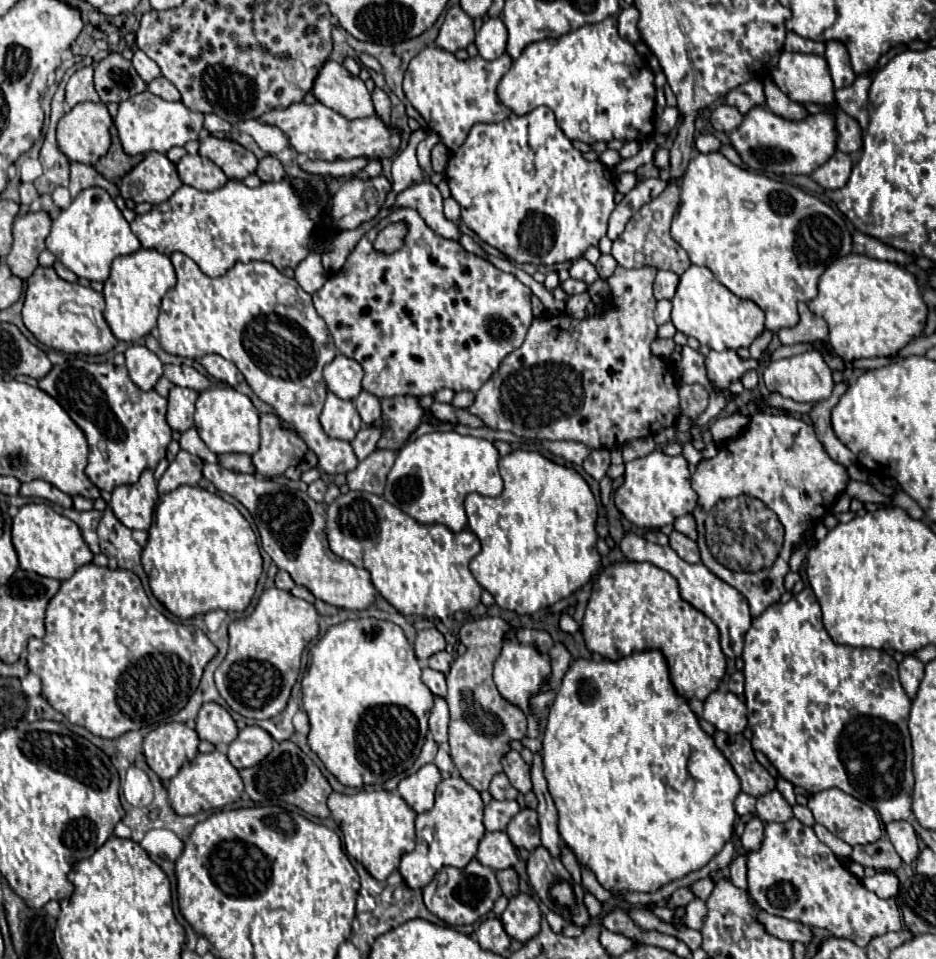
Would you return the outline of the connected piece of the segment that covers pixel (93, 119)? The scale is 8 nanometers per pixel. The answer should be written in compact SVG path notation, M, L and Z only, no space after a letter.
M77 103L69 113L65 113L59 119L57 125L57 143L61 153L69 157L71 163L85 163L85 165L95 165L109 149L111 137L109 137L109 127L111 127L111 115L103 103Z

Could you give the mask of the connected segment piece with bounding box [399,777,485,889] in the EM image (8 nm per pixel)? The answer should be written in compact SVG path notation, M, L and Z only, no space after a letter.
M449 777L443 779L437 787L437 795L435 795L435 805L433 809L417 815L415 819L415 827L417 827L417 847L411 853L405 853L399 865L399 873L405 881L405 885L409 885L409 889L423 889L425 885L429 885L429 881L433 881L433 875L445 867L457 867L463 869L471 859L475 859L477 855L477 845L481 841L481 837L485 835L485 827L483 827L483 801L479 797L479 793L461 777Z

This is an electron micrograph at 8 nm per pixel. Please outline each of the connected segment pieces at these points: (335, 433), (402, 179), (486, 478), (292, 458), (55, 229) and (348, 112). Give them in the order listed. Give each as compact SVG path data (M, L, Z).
M331 391L327 393L325 407L321 413L321 427L327 437L351 443L361 427L361 417L351 401L343 401L335 397Z
M417 129L415 133L411 133L409 145L405 151L401 151L397 155L397 159L393 161L393 189L389 191L387 199L383 201L381 209L387 209L393 205L393 197L397 197L397 193L401 193L401 189L409 189L409 185L415 185L417 181L423 181L423 169L417 163L417 155L415 155L415 147L419 141L423 141L427 137L427 133L423 129Z
M433 431L401 447L387 475L383 497L419 523L441 523L451 531L461 531L467 525L465 509L461 507L463 499L469 493L497 497L501 491L499 451L491 441L459 435L457 431Z
M261 415L261 449L253 455L257 475L283 475L287 467L299 465L305 453L305 441L281 429L277 415Z
M101 187L83 189L53 221L51 233L47 237L47 249L77 277L85 277L89 281L105 281L109 277L111 261L119 255L131 255L139 247L141 243L131 233L129 223L109 193Z
M325 61L311 93L325 107L345 115L347 119L361 119L375 113L371 93L359 77L353 77L341 63Z

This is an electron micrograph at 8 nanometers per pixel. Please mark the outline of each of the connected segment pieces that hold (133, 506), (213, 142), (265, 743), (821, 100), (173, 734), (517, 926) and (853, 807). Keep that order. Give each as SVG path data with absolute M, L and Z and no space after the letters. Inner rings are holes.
M145 471L141 473L141 479L133 485L121 485L113 491L113 499L111 499L111 509L115 513L115 517L129 529L149 529L151 527L151 521L153 521L153 509L155 509L155 503L157 503L157 481L153 479L153 471Z
M205 137L199 143L199 155L211 159L229 179L243 181L257 171L259 159L235 141Z
M245 727L239 731L237 739L229 745L227 757L235 769L253 767L263 761L273 747L273 737L261 727Z
M783 51L779 65L771 71L771 79L791 101L819 105L835 101L829 67L821 55Z
M167 723L153 729L143 739L147 765L161 777L171 779L177 771L195 759L199 737L185 723Z
M517 893L517 897L511 897L507 909L501 915L501 923L507 935L521 943L529 941L533 935L539 933L539 921L539 903L527 893Z
M827 789L827 791L811 795L807 807L813 811L813 817L815 817L817 823L825 825L835 837L839 837L841 841L845 841L849 845L873 843L883 835L881 821L877 817L877 813L869 805L865 805L865 803L857 801L855 797L843 793L841 789Z

